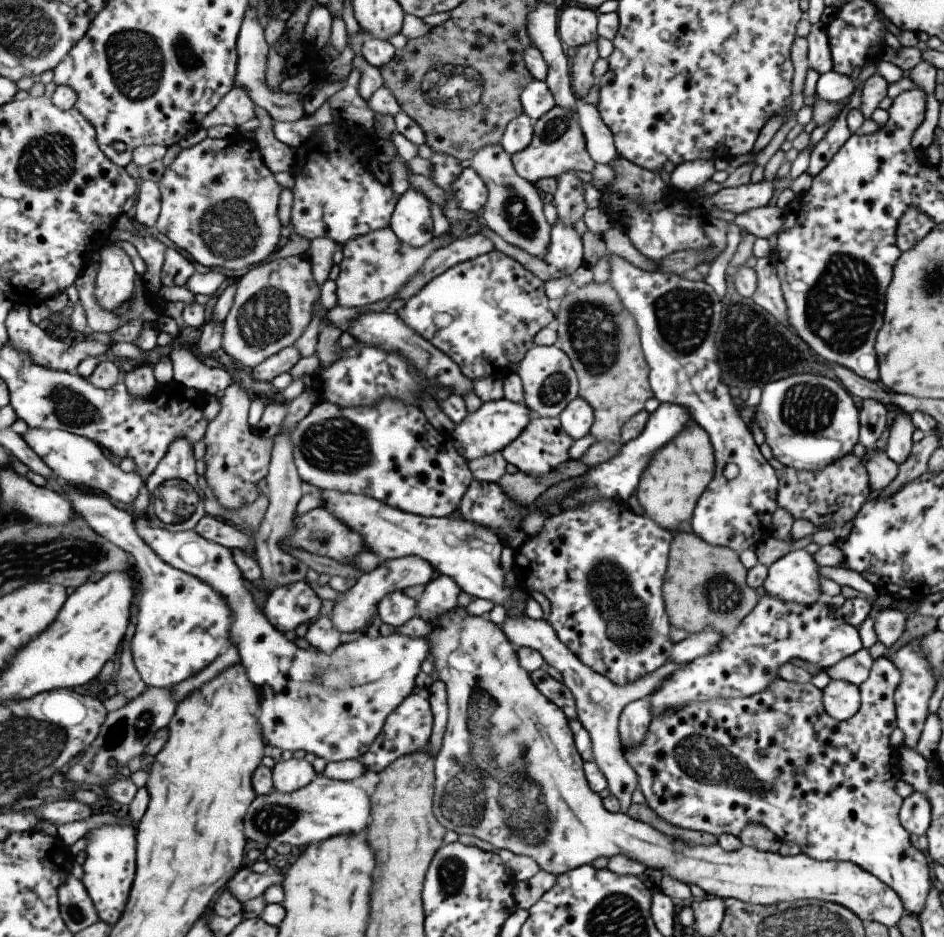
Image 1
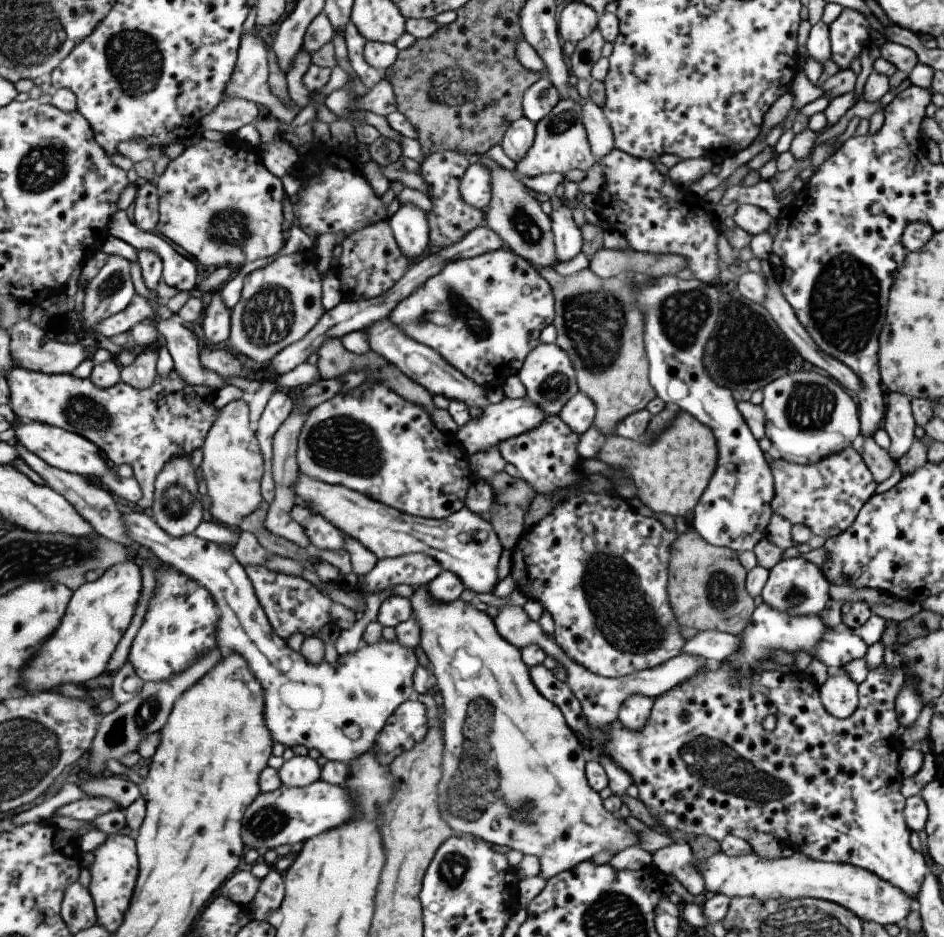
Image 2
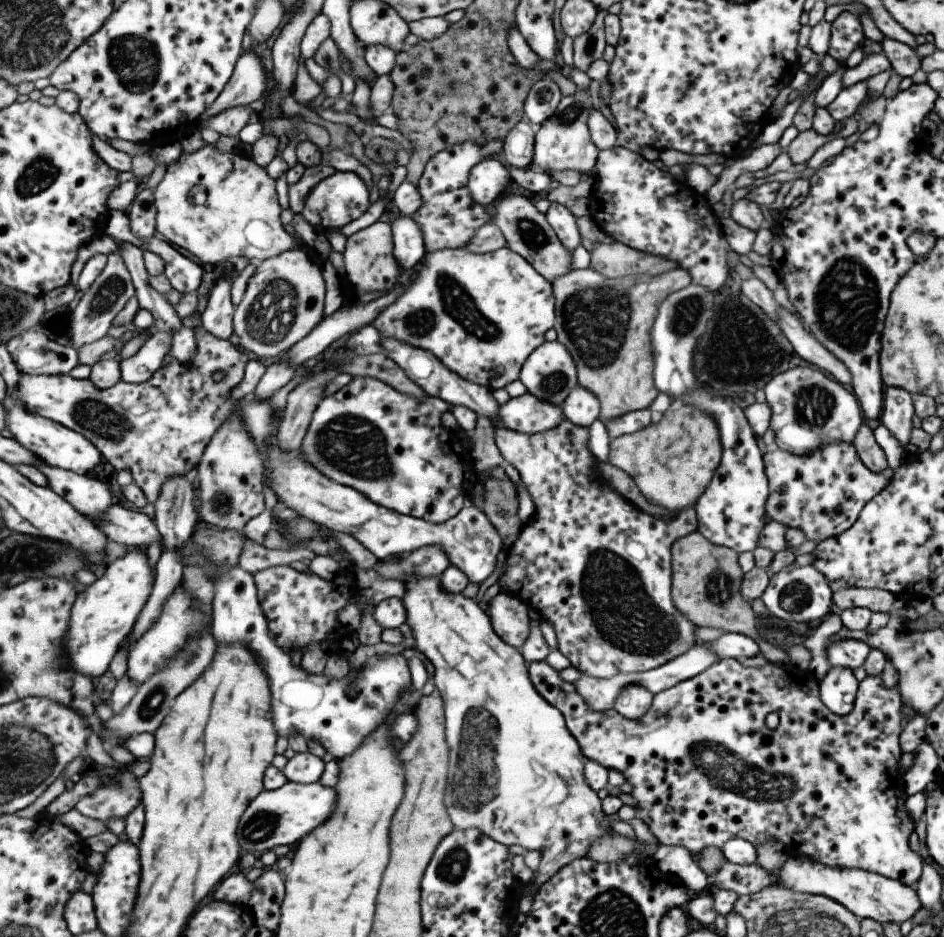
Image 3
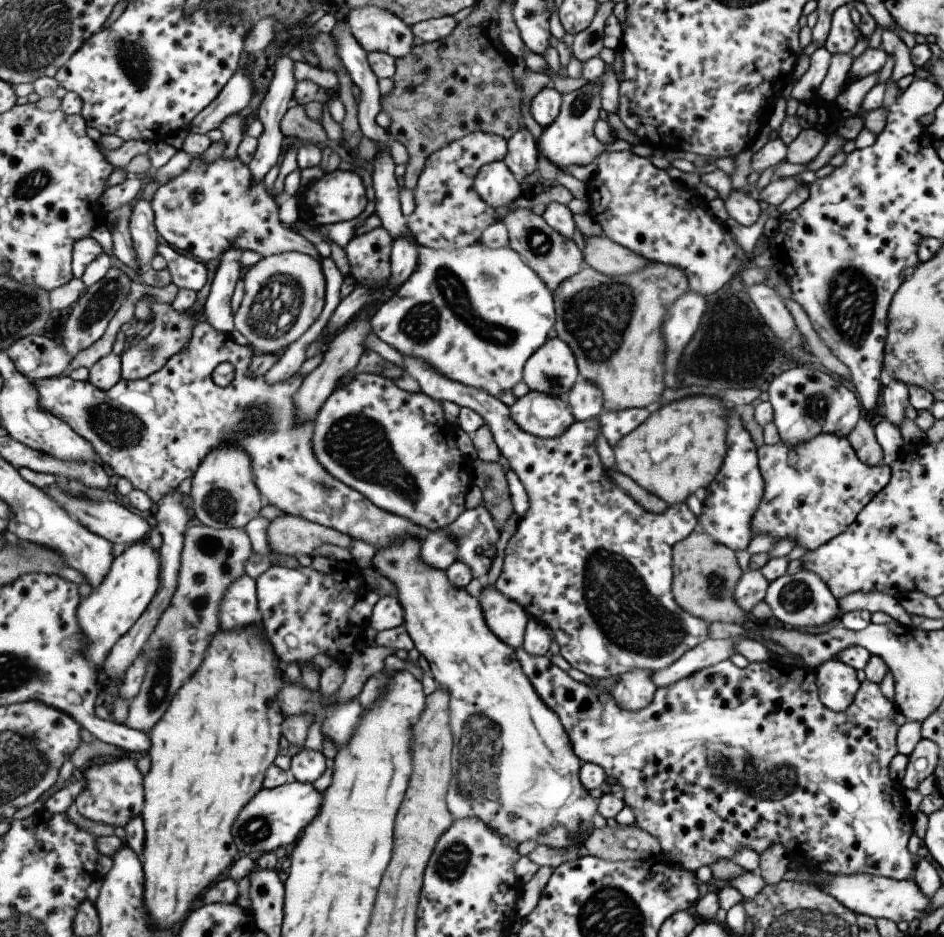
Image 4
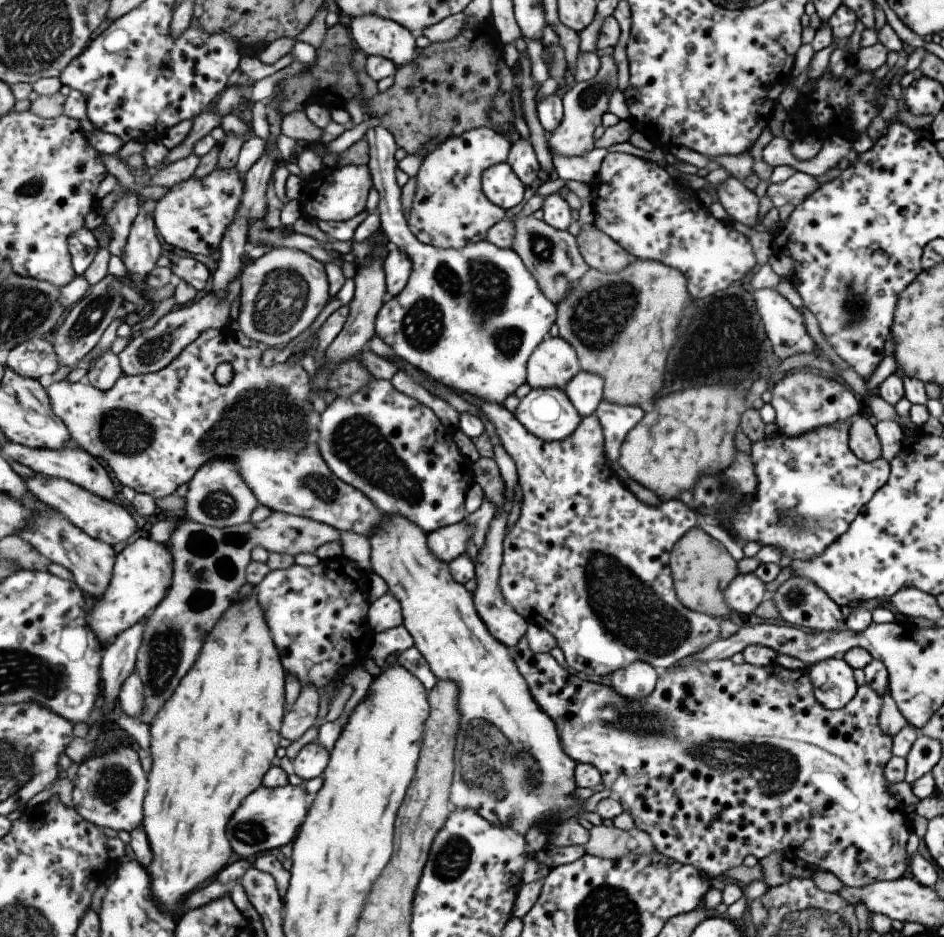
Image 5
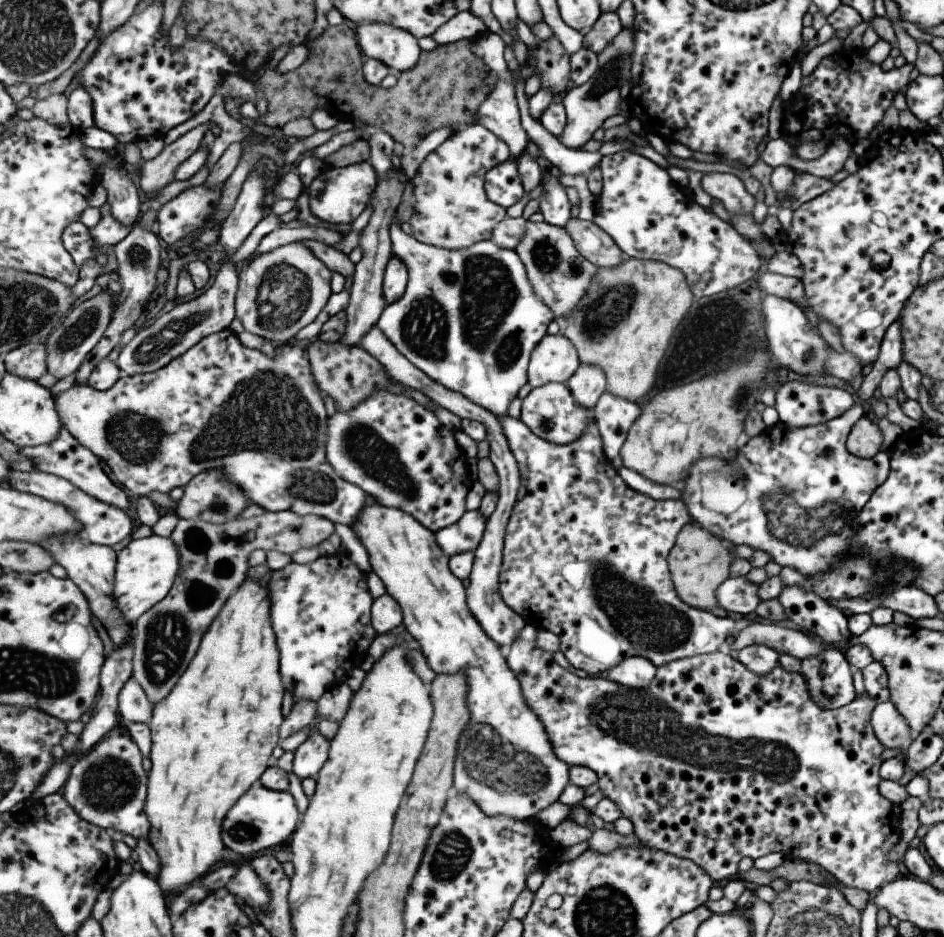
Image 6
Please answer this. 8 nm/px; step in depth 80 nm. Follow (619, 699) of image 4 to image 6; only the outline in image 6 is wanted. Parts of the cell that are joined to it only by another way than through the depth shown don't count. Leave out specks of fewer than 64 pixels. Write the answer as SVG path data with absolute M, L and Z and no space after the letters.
M645 656L625 658L617 668L608 672L609 678L631 690L649 690L656 668Z

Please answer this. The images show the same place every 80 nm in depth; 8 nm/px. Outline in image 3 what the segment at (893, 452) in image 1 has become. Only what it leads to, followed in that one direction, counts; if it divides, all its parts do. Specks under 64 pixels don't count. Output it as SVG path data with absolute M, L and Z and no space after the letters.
M884 387L882 404L879 418L881 425L893 434L893 438L906 451L913 428L911 418L914 411L911 395L903 388Z

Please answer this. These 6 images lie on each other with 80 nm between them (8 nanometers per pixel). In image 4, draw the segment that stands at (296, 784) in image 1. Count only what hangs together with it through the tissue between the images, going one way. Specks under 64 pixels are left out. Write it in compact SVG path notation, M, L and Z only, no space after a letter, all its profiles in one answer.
M301 749L292 757L289 772L292 779L301 783L315 783L329 769L329 760L323 752Z

